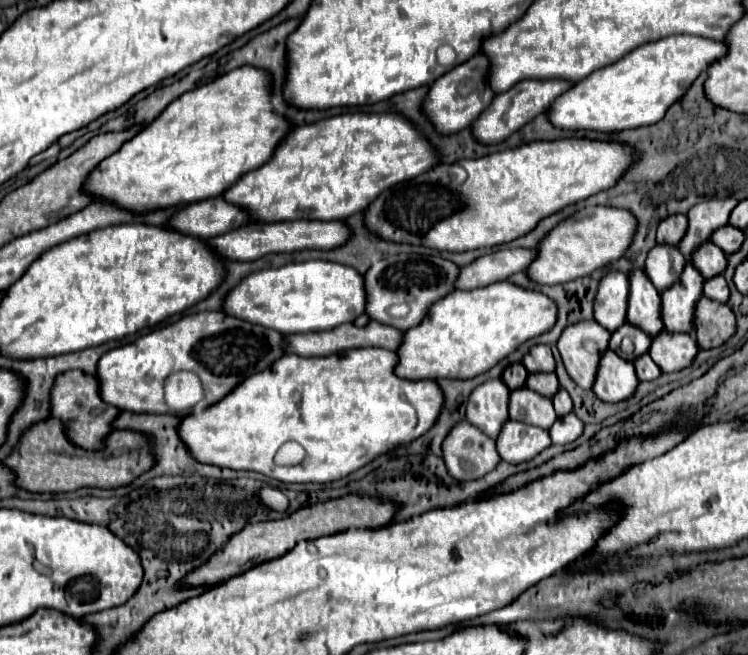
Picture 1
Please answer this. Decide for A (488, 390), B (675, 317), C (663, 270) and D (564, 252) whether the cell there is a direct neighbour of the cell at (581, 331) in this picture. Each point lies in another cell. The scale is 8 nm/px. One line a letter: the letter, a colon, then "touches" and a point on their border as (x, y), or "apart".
A: apart
B: apart
C: apart
D: apart

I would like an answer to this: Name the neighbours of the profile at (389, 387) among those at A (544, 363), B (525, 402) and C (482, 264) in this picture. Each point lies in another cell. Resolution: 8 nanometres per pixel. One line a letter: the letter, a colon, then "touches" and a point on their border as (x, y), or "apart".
A: apart
B: apart
C: apart

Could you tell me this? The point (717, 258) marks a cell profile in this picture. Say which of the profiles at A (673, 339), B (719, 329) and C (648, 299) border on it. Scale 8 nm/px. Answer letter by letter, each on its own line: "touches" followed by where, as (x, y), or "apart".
A: apart
B: apart
C: apart

